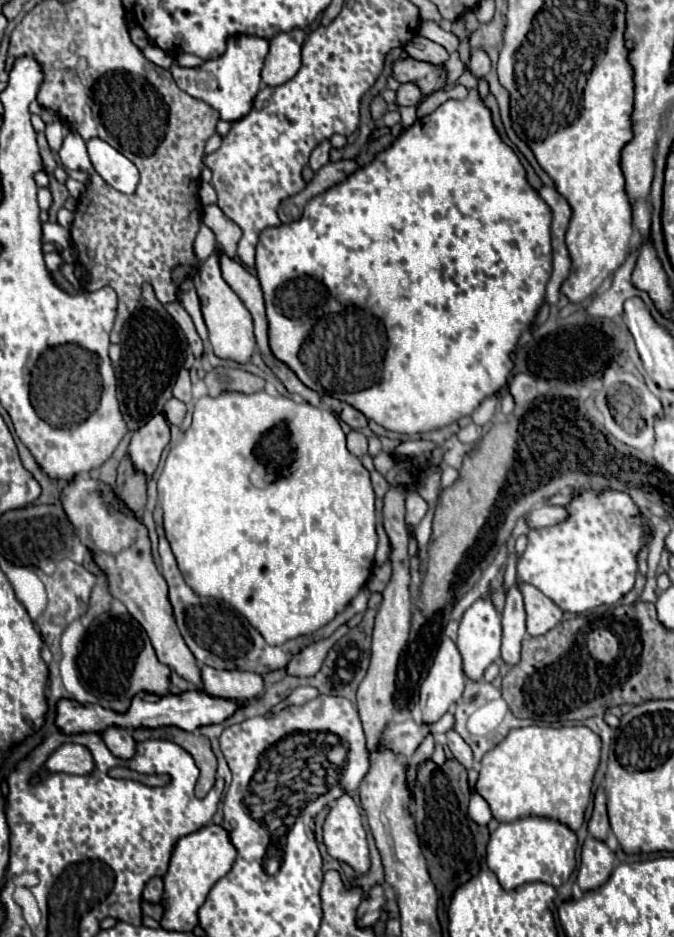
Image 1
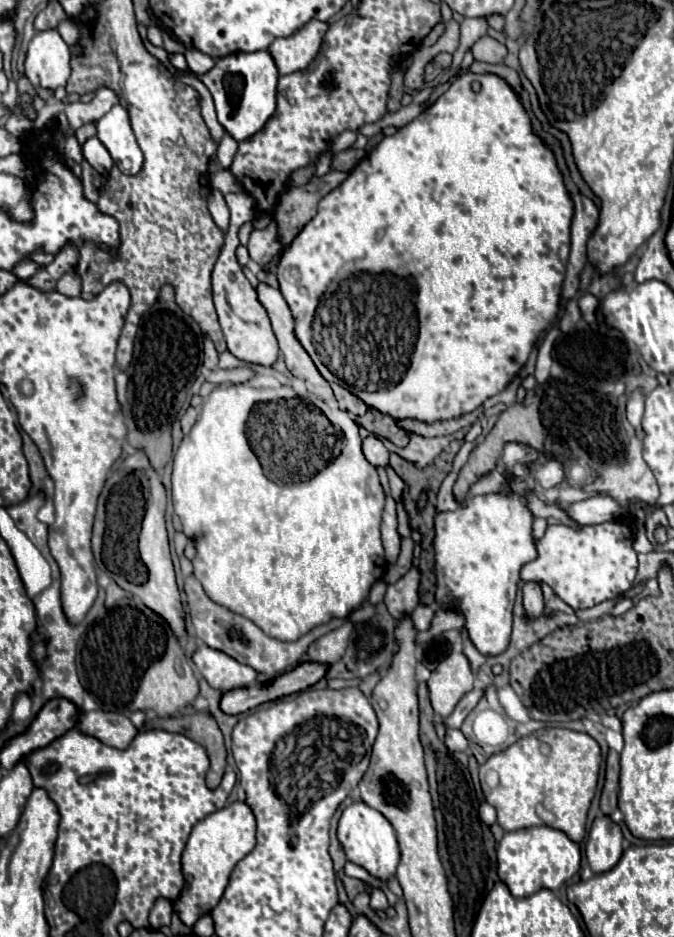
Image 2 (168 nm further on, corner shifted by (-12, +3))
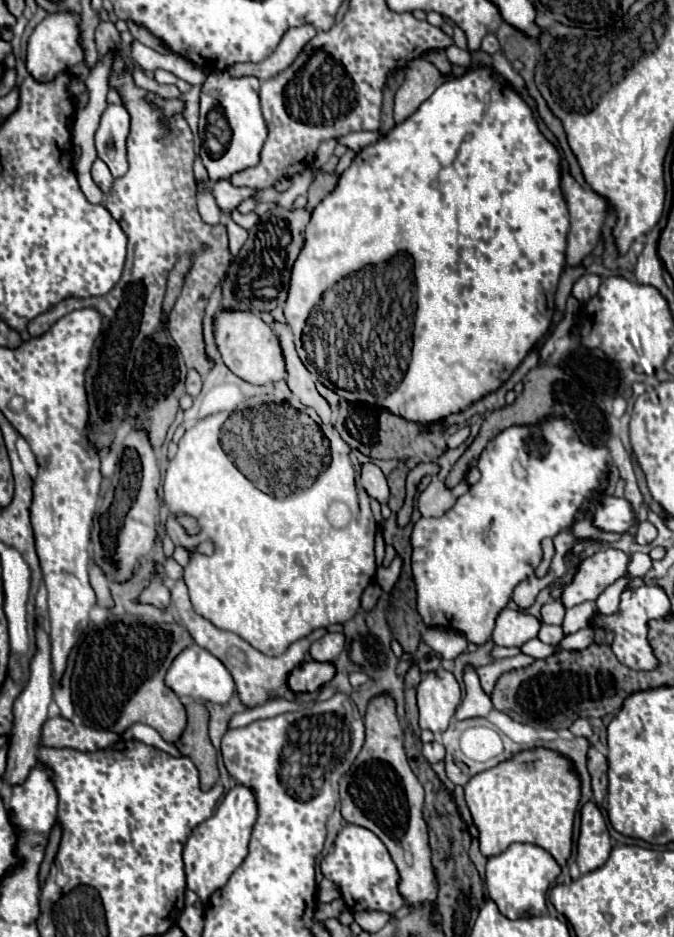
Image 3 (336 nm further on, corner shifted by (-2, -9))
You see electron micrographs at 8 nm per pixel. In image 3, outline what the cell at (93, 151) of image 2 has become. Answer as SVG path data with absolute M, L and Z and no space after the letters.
M95 159L93 167L91 167L91 175L93 175L93 181L99 185L99 189L103 193L107 193L111 189L111 183L113 183L113 177L109 173L109 167L101 161L101 159Z

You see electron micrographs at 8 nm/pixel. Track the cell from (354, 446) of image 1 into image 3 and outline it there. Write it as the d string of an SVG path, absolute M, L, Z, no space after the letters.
M373 461L363 463L361 467L361 487L369 493L369 497L375 497L379 503L385 503L389 499L387 477Z

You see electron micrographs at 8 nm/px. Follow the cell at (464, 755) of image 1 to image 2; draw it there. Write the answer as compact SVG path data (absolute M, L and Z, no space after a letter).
M459 729L445 731L445 745L449 751L467 751L467 739Z

